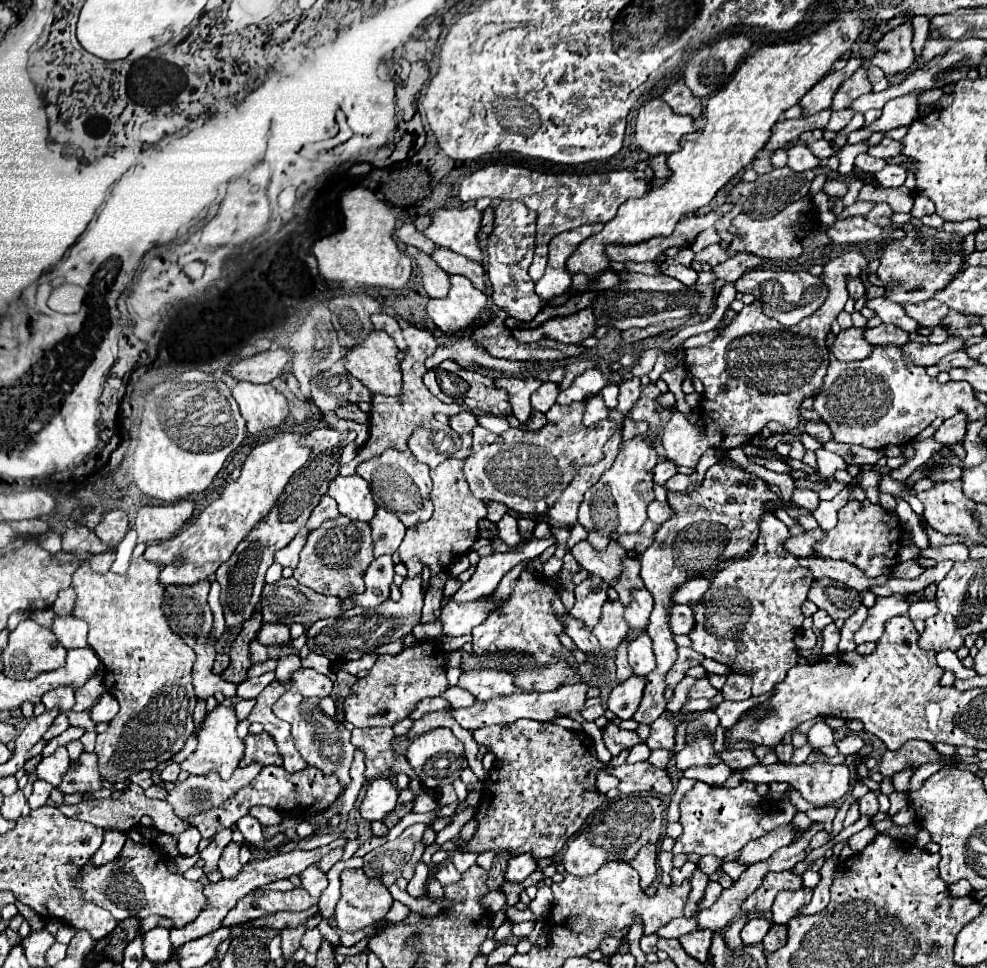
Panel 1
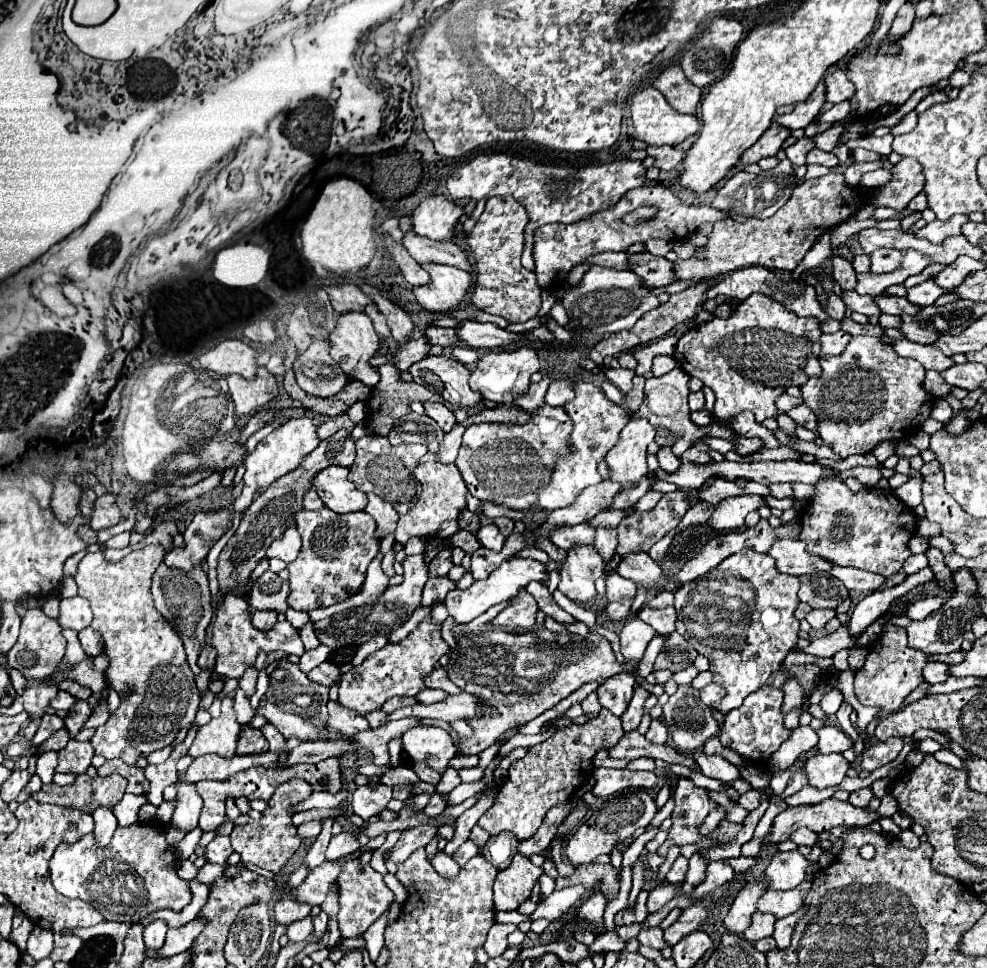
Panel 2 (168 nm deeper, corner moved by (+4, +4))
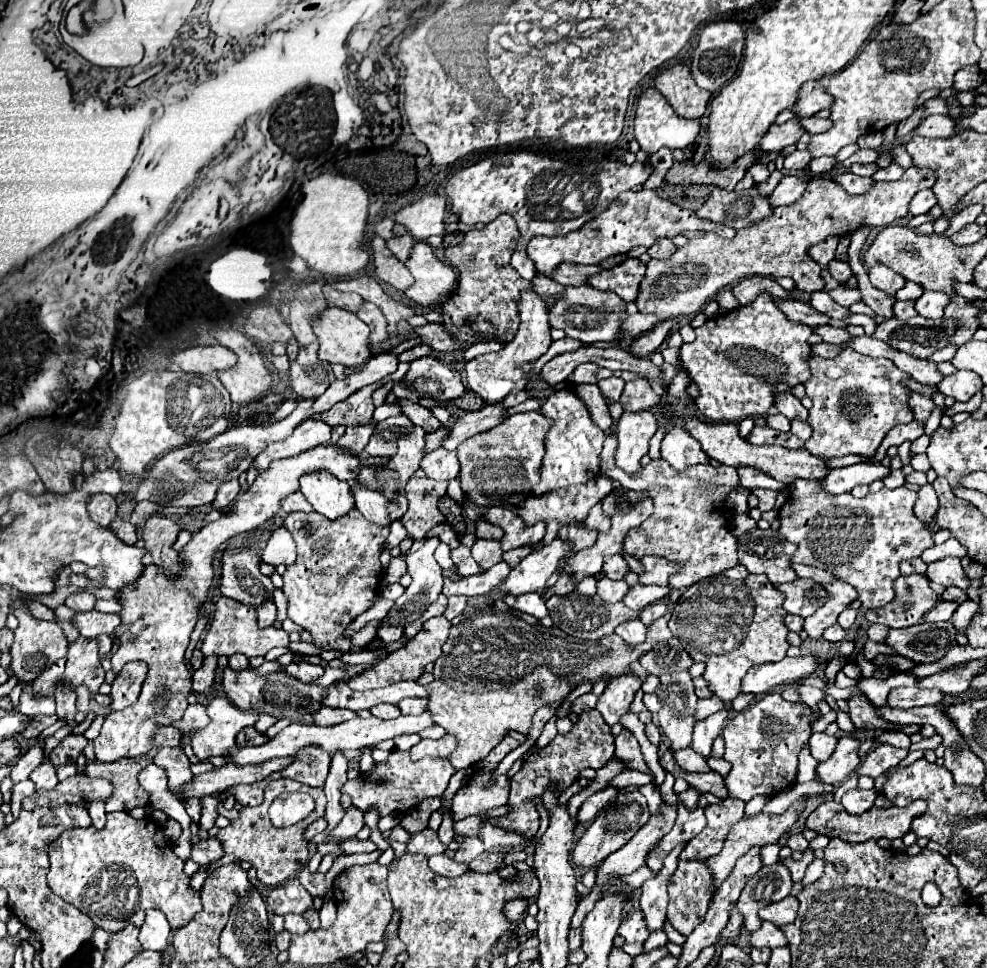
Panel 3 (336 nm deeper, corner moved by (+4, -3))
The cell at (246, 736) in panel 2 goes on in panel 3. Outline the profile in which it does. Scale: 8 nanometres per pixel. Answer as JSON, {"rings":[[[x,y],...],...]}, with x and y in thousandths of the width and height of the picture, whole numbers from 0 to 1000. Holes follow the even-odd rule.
{"rings":[[[248,752],[240,758],[240,773],[250,773],[250,771],[264,771],[271,767],[271,760],[260,756],[258,752]]]}

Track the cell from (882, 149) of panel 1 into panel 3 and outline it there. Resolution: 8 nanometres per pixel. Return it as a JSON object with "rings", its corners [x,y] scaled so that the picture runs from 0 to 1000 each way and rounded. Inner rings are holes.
{"rings":[[[868,155],[854,169],[856,169],[856,174],[860,174],[864,167],[889,167],[889,163],[891,163],[891,157],[889,155]]]}

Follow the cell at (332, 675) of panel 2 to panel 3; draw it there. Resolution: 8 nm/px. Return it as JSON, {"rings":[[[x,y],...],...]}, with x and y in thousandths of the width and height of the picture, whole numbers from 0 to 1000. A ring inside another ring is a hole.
{"rings":[[[295,684],[293,688],[289,688],[289,692],[291,692],[295,698],[303,700],[305,705],[317,705],[317,702],[325,700],[327,694],[329,694],[327,688],[311,686],[311,684]]]}

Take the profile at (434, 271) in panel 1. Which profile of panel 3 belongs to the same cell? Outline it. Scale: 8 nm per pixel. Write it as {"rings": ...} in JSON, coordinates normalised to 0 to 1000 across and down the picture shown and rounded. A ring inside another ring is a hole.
{"rings":[[[378,244],[374,256],[378,258],[380,279],[386,289],[394,291],[402,300],[412,300],[414,293],[418,293],[418,285],[414,285],[414,279],[408,275],[408,271],[402,269],[402,264],[398,264],[398,260],[394,260],[394,256],[392,256],[390,248],[386,248],[386,244]]]}

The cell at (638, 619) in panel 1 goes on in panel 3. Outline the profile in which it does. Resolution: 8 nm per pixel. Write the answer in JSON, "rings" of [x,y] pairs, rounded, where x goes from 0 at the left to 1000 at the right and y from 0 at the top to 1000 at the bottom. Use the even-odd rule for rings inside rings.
{"rings":[[[609,597],[605,601],[605,614],[615,622],[627,622],[635,612],[637,612],[637,603],[633,599],[623,601],[617,597]]]}

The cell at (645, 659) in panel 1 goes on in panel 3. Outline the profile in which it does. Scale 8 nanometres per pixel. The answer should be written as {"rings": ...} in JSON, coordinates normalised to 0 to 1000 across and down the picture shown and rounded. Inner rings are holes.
{"rings":[[[637,640],[633,645],[627,645],[623,649],[623,655],[629,657],[637,669],[643,669],[643,667],[647,667],[647,665],[653,663],[656,647],[649,640]]]}

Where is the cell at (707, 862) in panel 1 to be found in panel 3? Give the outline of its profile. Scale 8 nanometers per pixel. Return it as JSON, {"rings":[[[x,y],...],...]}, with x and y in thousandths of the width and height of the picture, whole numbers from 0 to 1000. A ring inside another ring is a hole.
{"rings":[[[818,878],[818,880],[814,880],[812,888],[805,889],[803,886],[795,886],[795,888],[791,888],[791,893],[799,897],[803,911],[812,911],[814,903],[816,903],[818,895],[824,890],[824,886],[826,886],[826,880]]]}

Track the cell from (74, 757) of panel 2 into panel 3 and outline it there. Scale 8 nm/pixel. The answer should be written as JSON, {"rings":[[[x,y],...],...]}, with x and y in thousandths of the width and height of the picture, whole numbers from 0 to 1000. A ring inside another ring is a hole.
{"rings":[[[70,758],[66,760],[58,773],[54,773],[54,777],[50,779],[50,787],[56,791],[56,793],[62,793],[66,789],[74,789],[78,787],[80,779],[86,775],[86,771],[90,769],[90,764],[86,760],[76,760],[76,758]]]}

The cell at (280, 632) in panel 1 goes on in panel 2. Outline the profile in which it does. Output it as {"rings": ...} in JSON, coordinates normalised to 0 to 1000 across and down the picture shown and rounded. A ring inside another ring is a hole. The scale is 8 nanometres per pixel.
{"rings":[[[258,631],[256,633],[256,646],[264,652],[268,650],[275,650],[281,642],[281,633],[279,631]]]}

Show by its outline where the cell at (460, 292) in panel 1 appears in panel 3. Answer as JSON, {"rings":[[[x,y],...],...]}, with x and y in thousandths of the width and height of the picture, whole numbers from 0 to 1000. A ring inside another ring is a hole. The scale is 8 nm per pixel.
{"rings":[[[431,250],[420,252],[410,275],[420,287],[420,293],[410,304],[431,318],[447,314],[447,310],[459,306],[463,300],[463,281],[447,271]]]}

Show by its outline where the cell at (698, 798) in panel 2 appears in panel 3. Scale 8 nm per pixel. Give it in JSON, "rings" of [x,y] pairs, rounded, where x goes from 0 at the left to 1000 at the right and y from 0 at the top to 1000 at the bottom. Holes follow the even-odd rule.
{"rings":[[[686,831],[686,847],[684,853],[680,855],[680,860],[662,876],[662,880],[658,880],[656,884],[656,895],[662,901],[668,901],[672,895],[672,886],[686,874],[686,872],[694,872],[700,866],[704,866],[710,857],[714,855],[714,841],[712,835],[704,835],[698,837],[692,831]]]}

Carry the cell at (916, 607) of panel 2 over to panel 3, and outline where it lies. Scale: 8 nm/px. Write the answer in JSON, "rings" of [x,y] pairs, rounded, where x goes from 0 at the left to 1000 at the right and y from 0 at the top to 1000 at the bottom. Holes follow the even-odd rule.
{"rings":[[[953,620],[953,622],[947,624],[947,628],[943,632],[939,632],[935,636],[935,643],[955,643],[955,640],[961,640],[964,634],[970,630],[970,626],[972,626],[970,622],[957,622],[957,620]]]}

